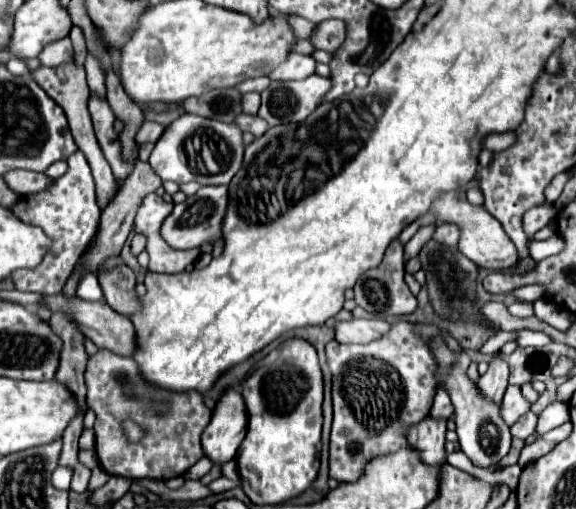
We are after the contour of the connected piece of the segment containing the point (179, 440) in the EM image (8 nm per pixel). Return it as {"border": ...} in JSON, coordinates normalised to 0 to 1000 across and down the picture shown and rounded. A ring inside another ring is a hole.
{"border":[[[174,688],[153,707],[149,762],[149,794],[167,813],[167,900],[170,916],[184,931],[226,943],[260,939],[288,947],[323,931],[330,916],[354,896],[347,853],[361,837],[368,806],[358,802],[351,774],[340,774],[340,766],[326,766],[326,774],[278,766],[250,747],[233,703],[201,699],[188,688]],[[215,825],[229,825],[250,845],[250,861],[243,868],[222,868],[212,841]]]}

